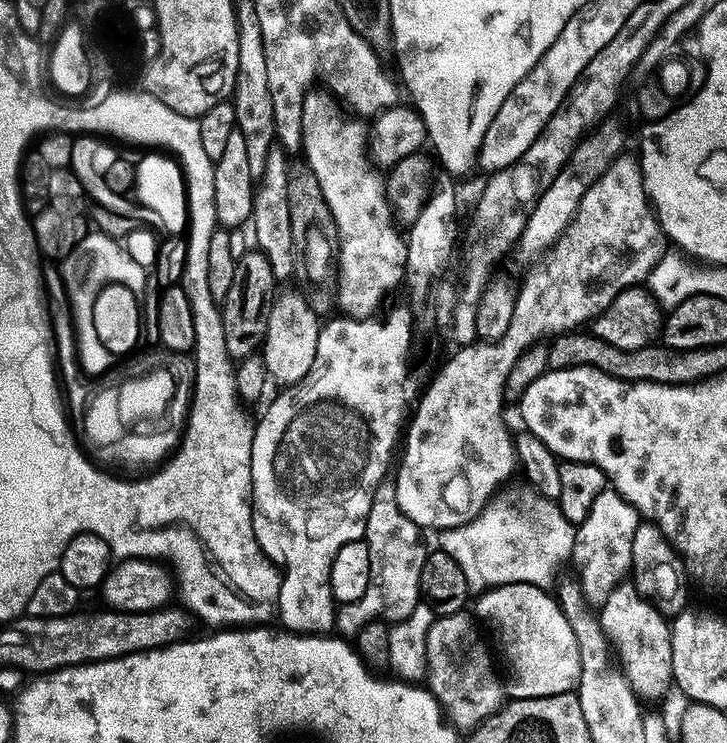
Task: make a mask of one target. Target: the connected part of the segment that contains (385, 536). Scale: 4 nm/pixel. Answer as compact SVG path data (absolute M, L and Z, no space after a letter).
M395 483L380 484L366 518L363 538L370 550L370 586L366 586L366 594L362 594L358 602L339 605L334 628L341 637L355 637L356 632L372 620L405 620L421 603L422 562L426 562L430 548L420 536L423 536L420 527L410 522L398 506Z

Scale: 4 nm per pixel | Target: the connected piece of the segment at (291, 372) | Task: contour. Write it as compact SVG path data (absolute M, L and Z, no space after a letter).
M303 295L281 297L272 305L268 329L262 345L263 366L267 375L280 386L297 384L314 366L314 354L318 350L318 334L322 327L321 317L309 306Z

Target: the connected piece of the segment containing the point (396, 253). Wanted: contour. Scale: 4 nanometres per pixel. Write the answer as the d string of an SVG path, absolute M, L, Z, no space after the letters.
M316 90L309 93L309 96L304 99L300 127L302 156L308 159L307 171L312 172L314 178L318 178L318 186L322 186L322 198L326 198L326 206L330 206L330 214L334 214L334 222L340 235L336 290L339 311L344 311L341 313L348 318L368 318L383 302L384 295L394 291L405 279L404 267L408 246L405 237L392 219L392 212L389 210L388 199L384 193L383 179L379 175L375 176L377 173L370 165L365 125L344 124L340 112L342 113L341 105L325 91Z

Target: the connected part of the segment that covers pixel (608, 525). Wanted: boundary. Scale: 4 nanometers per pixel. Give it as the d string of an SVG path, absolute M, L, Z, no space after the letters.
M606 490L594 498L590 514L576 528L576 541L571 559L580 563L578 581L590 604L602 606L606 598L619 584L625 583L632 567L634 530L642 523L642 517L633 504L628 504L615 490Z

